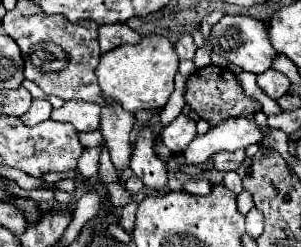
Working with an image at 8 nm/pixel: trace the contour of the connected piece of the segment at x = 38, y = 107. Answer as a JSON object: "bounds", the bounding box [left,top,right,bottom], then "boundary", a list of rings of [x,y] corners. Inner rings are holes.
{"bounds":[21,98,53,126],"boundary":[[[35,98],[33,104],[31,104],[31,108],[21,116],[21,122],[23,122],[25,126],[33,126],[33,124],[45,122],[45,120],[51,118],[51,110],[53,110],[53,106],[49,104],[49,100],[39,100],[39,98]]]}

